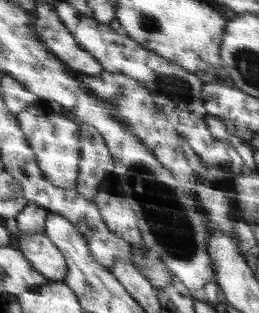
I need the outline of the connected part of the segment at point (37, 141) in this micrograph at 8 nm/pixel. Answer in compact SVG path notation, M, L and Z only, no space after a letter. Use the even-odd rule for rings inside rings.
M38 99L34 105L20 111L16 117L20 117L20 129L28 133L28 141L32 141L32 149L35 150L40 170L48 177L51 185L59 186L64 190L74 190L78 179L76 159L81 159L81 151L78 149L82 149L82 145L78 145L78 125L54 113L48 105L49 103Z

